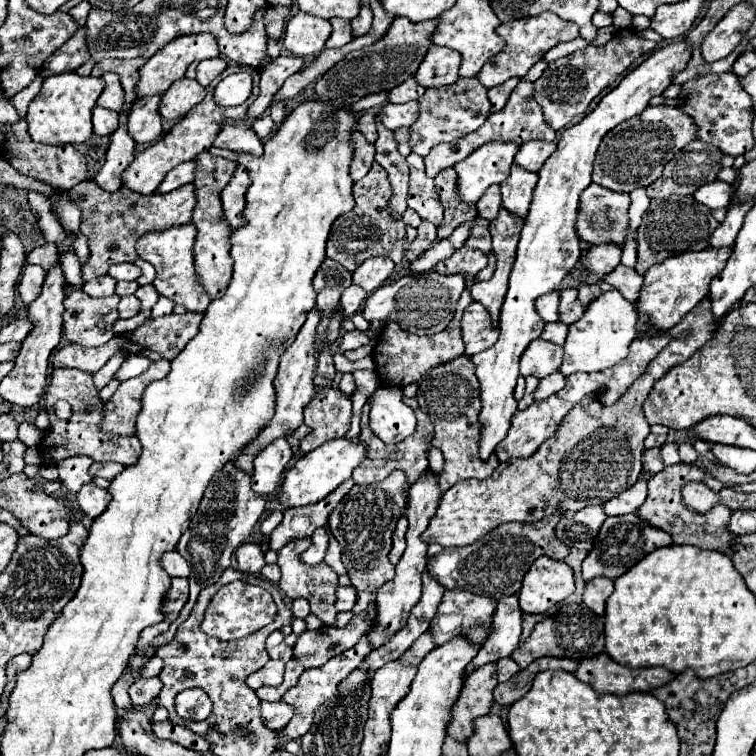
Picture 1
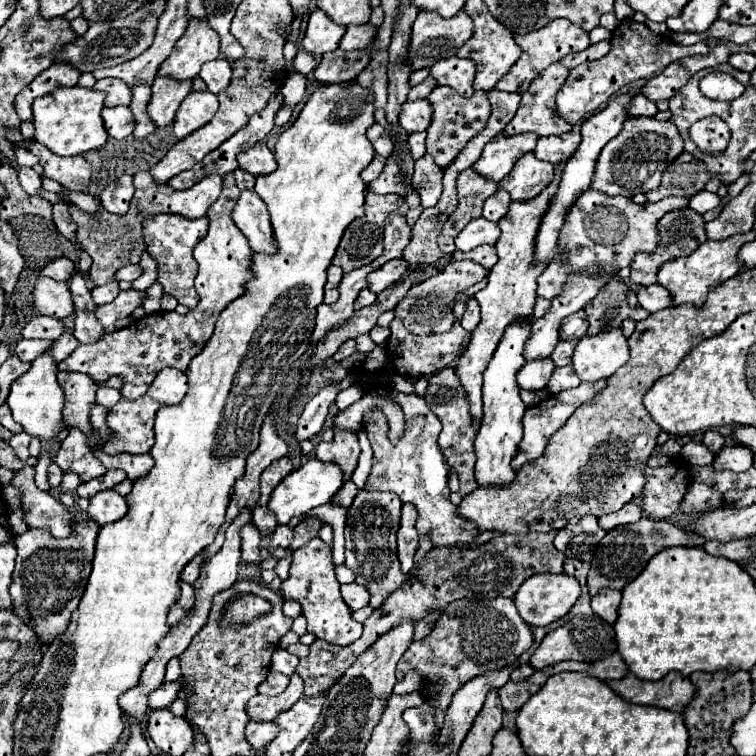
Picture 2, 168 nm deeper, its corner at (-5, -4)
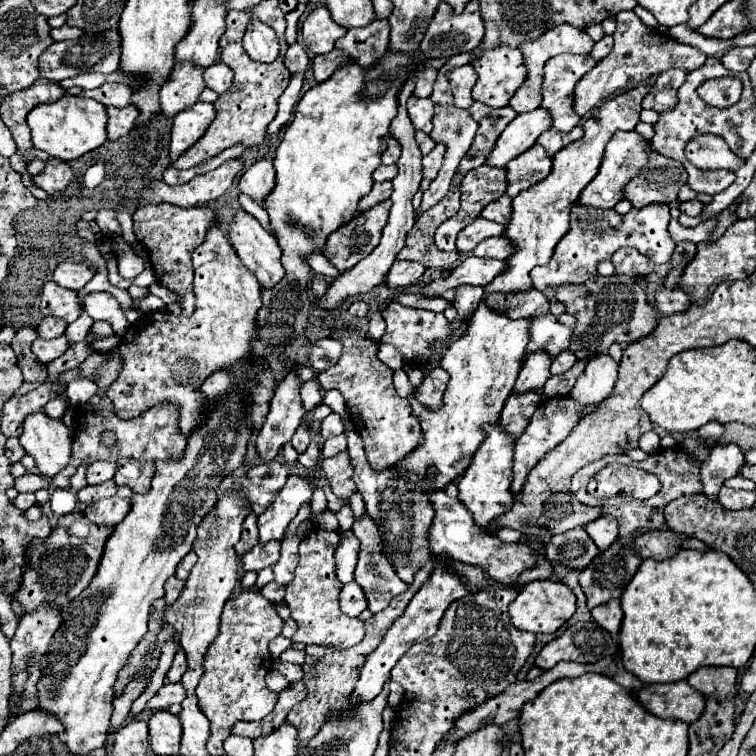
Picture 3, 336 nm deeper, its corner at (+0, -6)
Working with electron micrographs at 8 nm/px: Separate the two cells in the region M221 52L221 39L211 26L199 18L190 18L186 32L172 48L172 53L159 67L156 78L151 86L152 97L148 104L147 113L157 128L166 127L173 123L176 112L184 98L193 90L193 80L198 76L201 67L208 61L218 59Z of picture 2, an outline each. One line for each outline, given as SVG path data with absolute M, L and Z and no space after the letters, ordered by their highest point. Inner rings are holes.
M190 18L186 32L172 48L172 53L159 67L158 75L174 77L179 81L198 76L208 61L218 59L221 39L211 26L199 18Z
M156 74L151 90L147 113L157 128L163 128L173 123L184 98L193 90L193 79L179 81L174 77Z

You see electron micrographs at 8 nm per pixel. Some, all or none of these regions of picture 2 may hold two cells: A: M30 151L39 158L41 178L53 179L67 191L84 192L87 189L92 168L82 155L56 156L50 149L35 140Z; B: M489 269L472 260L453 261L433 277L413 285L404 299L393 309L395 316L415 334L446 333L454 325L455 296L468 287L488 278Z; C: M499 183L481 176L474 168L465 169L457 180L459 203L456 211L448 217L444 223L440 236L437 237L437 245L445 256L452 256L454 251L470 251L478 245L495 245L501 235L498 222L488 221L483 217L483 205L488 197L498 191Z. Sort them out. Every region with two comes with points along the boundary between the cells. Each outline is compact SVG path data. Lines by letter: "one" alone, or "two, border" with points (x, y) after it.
A: one
B: one
C: two, border (482, 216), (474, 218), (455, 237), (454, 244), (456, 250)

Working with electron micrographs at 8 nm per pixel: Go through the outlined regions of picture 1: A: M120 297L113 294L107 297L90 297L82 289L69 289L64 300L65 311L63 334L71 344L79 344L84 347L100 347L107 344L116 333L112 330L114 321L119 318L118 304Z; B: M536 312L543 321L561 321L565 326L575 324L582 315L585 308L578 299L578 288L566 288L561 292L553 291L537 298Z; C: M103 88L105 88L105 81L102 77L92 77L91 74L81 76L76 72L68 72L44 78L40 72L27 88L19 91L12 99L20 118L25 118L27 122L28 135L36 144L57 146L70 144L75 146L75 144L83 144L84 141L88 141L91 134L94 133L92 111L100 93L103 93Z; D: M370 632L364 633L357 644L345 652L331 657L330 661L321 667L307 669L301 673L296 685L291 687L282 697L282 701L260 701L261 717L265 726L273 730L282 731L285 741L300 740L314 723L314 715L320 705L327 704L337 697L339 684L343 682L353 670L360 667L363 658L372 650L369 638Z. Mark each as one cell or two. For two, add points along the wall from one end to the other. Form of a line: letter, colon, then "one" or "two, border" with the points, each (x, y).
A: one
B: two, border (559, 292), (558, 306), (559, 320)
C: two, border (44, 78), (40, 89), (28, 103), (24, 114), (25, 117)
D: two, border (282, 700), (291, 706), (294, 714), (281, 730)

